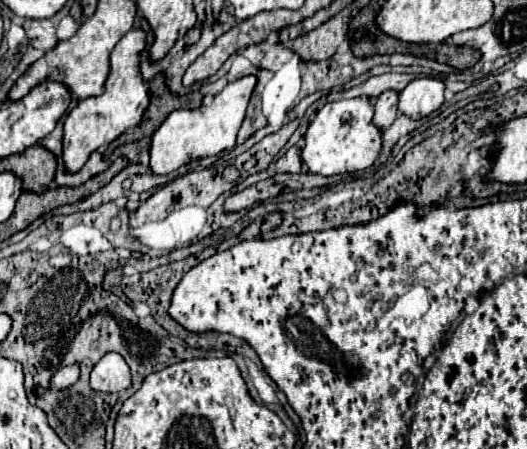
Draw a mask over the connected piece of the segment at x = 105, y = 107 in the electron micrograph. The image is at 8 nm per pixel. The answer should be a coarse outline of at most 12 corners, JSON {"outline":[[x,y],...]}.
{"outline":[[132,28],[110,54],[104,94],[64,120],[62,160],[90,154],[134,128],[148,108],[138,62],[146,34]]}

